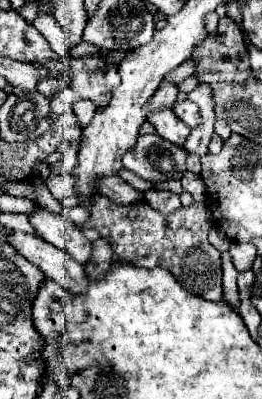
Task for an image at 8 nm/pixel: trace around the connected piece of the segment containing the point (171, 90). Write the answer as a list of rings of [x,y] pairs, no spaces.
[[[162,83],[162,87],[158,87],[154,99],[150,99],[150,103],[148,103],[148,113],[152,113],[158,107],[172,107],[176,103],[176,97],[178,97],[178,85]]]

